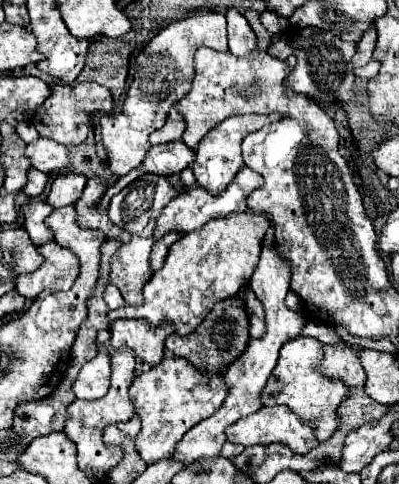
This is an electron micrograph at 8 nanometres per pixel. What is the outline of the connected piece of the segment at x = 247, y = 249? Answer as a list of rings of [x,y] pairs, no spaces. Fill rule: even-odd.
[[[247,210],[227,218],[215,218],[203,228],[183,234],[169,248],[163,268],[157,270],[143,286],[143,304],[111,310],[107,320],[115,322],[117,318],[143,318],[149,326],[171,324],[177,334],[191,334],[217,300],[235,296],[249,284],[249,274],[257,266],[261,244],[269,226],[271,222],[265,214]]]

